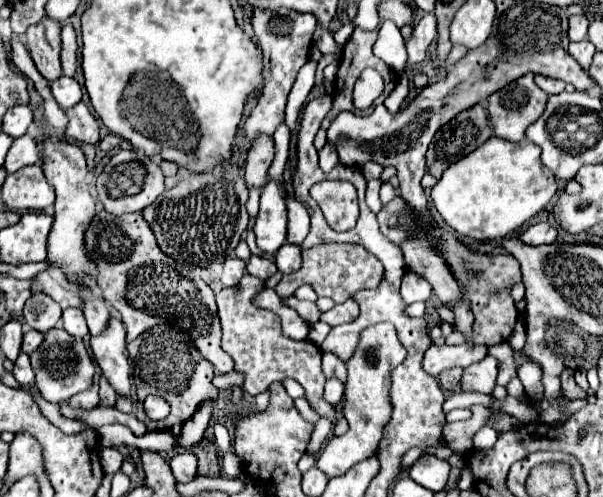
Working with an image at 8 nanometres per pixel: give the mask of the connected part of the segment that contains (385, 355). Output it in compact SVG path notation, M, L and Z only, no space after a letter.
M378 323L360 333L358 347L354 355L346 361L348 369L348 381L346 381L346 391L344 391L344 413L350 423L350 431L332 437L326 447L322 449L316 467L326 475L326 477L338 477L344 475L352 465L356 465L362 459L368 459L376 453L378 443L382 439L384 425L388 423L392 415L392 405L390 405L390 371L394 365L398 365L406 357L404 345L400 345L398 335L388 335L388 323Z

